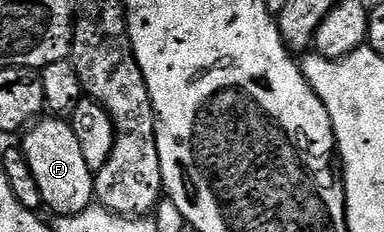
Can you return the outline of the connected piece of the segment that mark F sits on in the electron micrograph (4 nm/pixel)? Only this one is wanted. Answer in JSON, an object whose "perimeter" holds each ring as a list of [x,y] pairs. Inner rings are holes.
{"perimeter":[[[45,117],[34,122],[24,132],[23,138],[27,165],[31,165],[31,173],[35,173],[35,181],[39,184],[39,193],[43,193],[45,207],[53,210],[54,216],[78,215],[86,211],[95,199],[95,175],[87,169],[87,161],[83,161],[83,152],[79,149],[79,140],[72,126],[64,119]]]}

